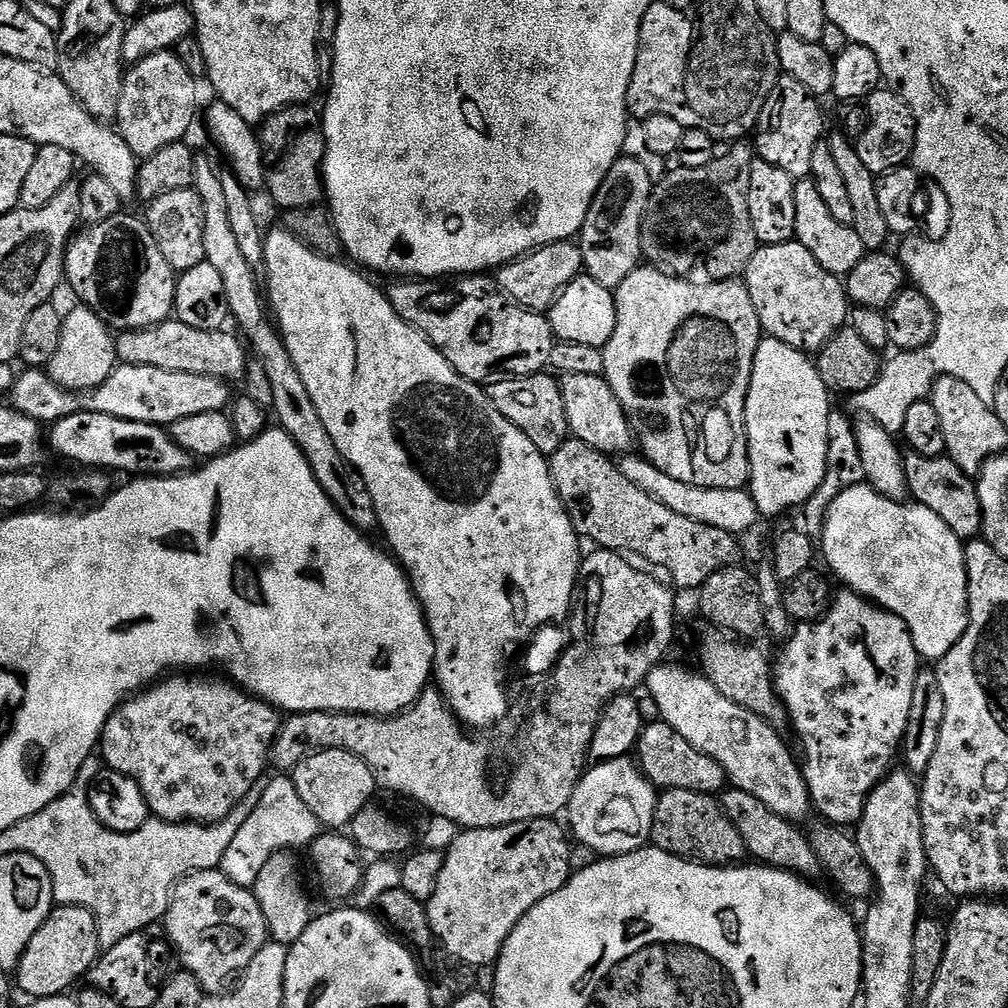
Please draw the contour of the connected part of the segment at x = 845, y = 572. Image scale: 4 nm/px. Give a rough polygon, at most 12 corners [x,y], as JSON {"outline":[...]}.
{"outline":[[863,482],[822,560],[938,662],[966,634],[965,545]]}

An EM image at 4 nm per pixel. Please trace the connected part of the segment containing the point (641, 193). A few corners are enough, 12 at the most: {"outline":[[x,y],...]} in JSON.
{"outline":[[621,155],[578,233],[584,272],[613,290],[641,267],[654,177]]}

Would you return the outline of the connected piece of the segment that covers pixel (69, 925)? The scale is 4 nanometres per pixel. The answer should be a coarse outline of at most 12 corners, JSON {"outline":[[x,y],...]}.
{"outline":[[53,907],[14,984],[32,1000],[65,995],[102,949],[96,915]]}

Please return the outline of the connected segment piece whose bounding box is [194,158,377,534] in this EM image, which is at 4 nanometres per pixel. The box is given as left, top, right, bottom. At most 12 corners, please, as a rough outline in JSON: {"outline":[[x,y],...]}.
{"outline":[[197,159],[204,259],[274,390],[277,425],[365,534],[362,474],[334,446],[230,226],[221,173]]}

